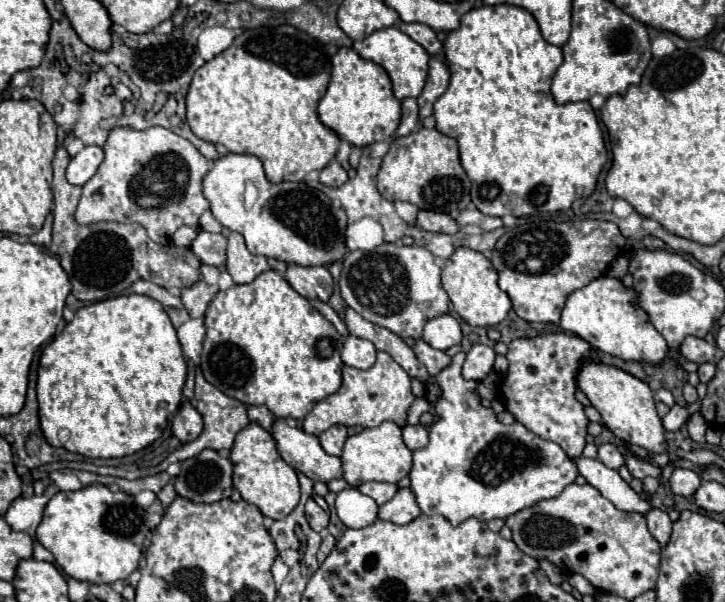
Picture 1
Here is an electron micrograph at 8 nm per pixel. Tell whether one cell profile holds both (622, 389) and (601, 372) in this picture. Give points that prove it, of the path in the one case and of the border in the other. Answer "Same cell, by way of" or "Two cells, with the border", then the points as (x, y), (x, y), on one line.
Same cell, by way of (609, 385)

